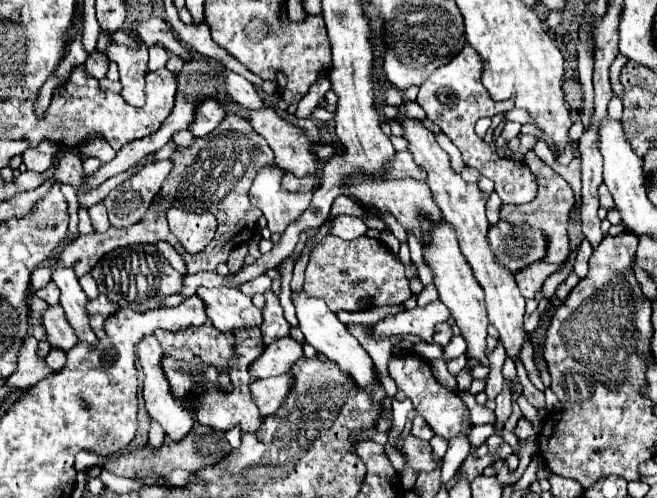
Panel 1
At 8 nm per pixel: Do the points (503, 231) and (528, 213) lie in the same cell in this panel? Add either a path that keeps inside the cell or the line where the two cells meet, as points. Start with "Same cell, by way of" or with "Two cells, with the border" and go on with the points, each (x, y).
Two cells, with the border (501, 219), (511, 222), (512, 226), (528, 225), (542, 230), (548, 241), (548, 251), (544, 261)

